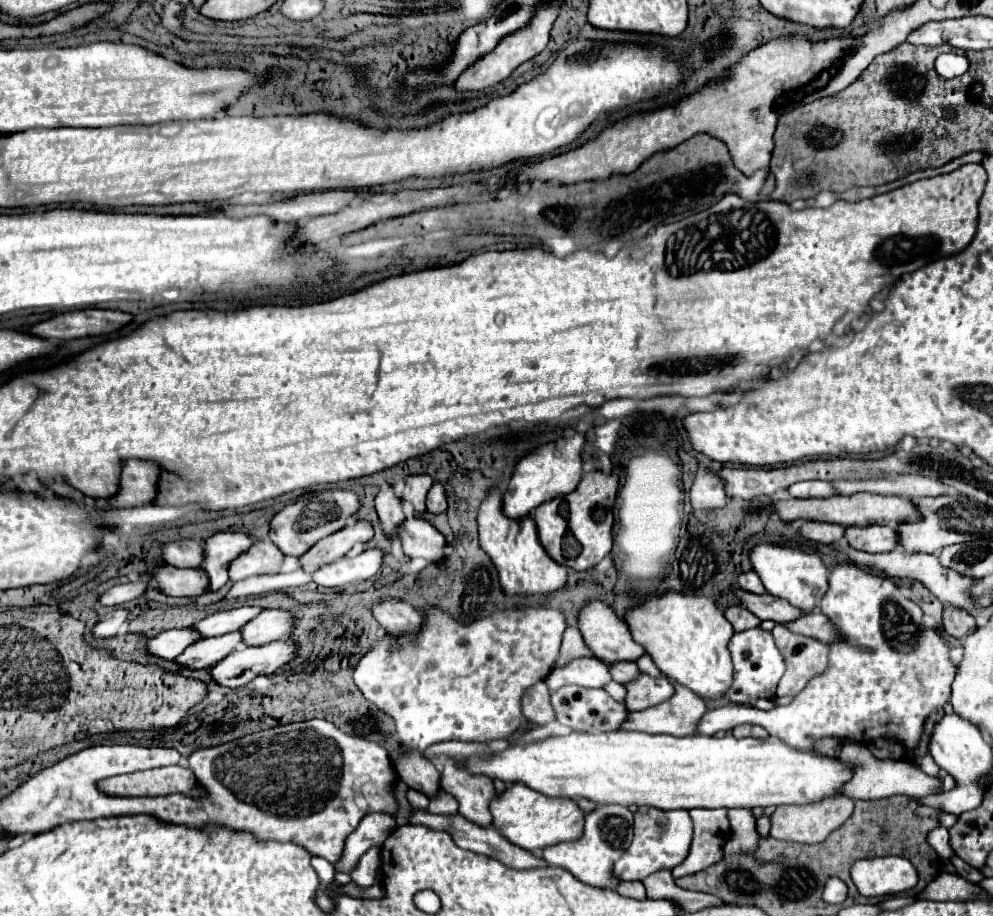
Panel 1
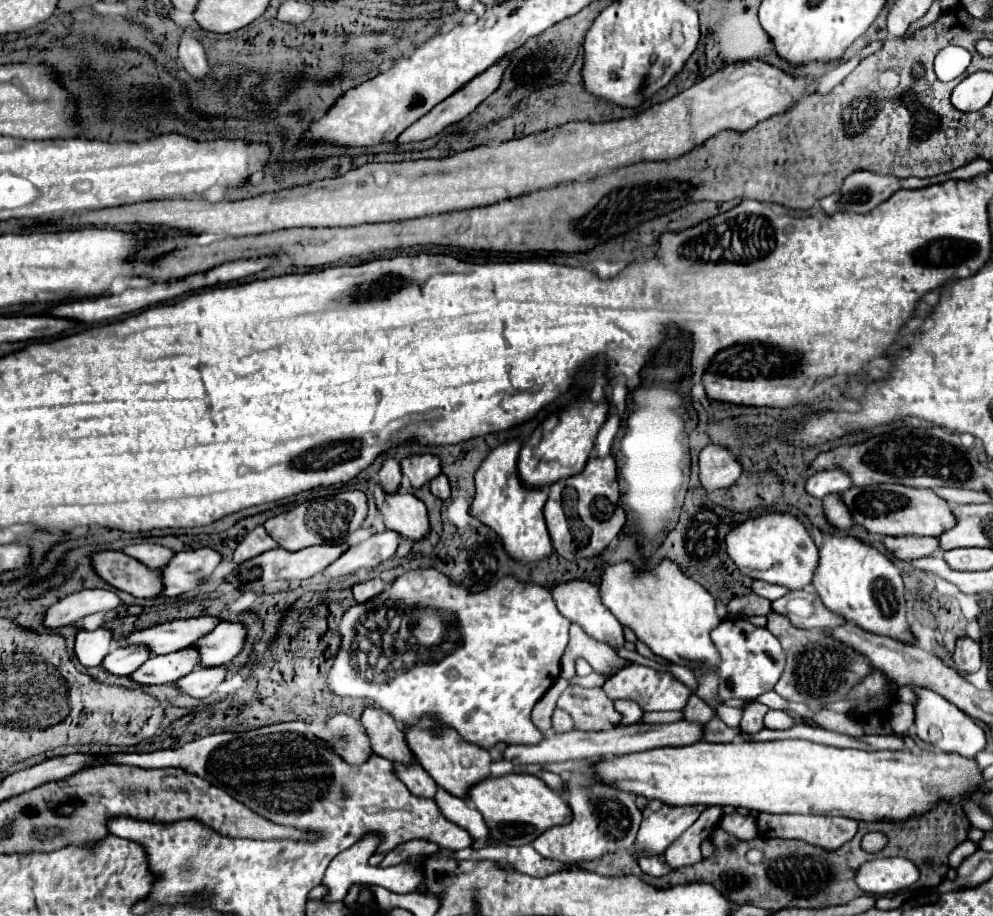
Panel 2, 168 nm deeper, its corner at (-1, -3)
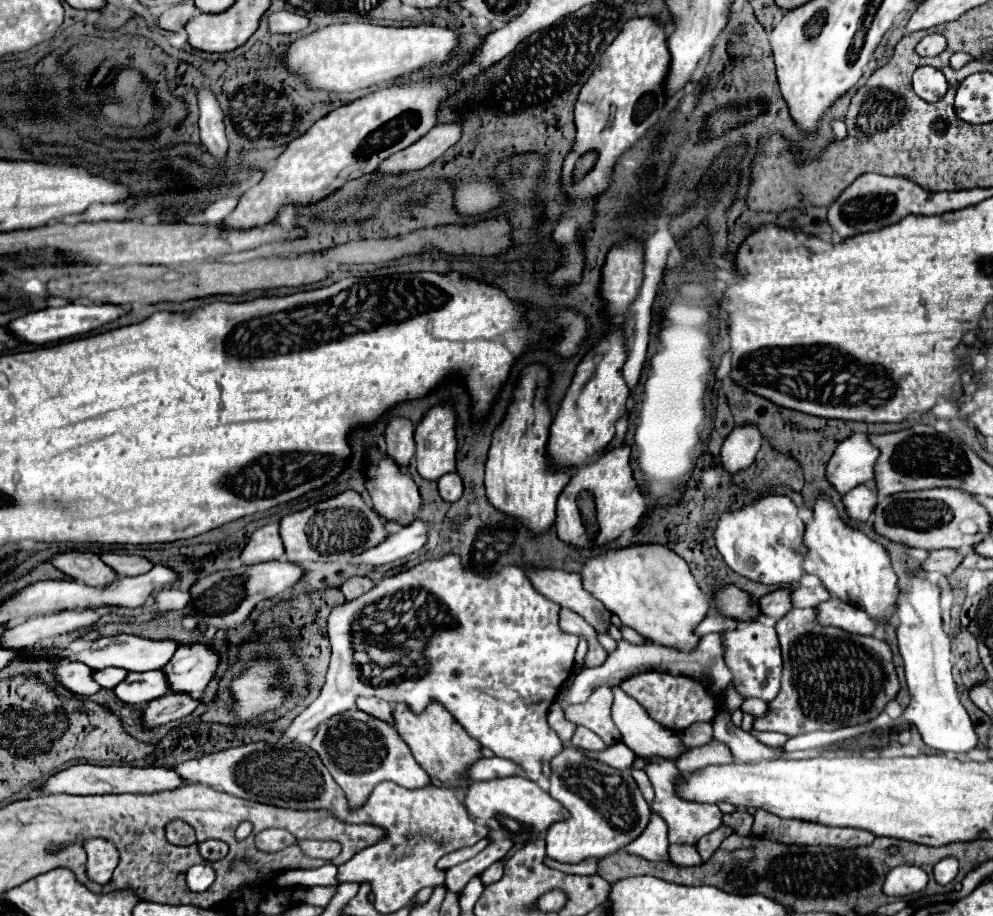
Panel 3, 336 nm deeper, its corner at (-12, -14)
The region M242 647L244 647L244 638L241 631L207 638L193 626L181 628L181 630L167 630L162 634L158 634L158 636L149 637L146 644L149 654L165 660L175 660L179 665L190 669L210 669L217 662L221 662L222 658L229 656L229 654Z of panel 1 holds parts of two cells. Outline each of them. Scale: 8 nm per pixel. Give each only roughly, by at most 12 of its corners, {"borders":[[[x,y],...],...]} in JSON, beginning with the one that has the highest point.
{"borders":[[[193,626],[149,637],[149,654],[174,660],[204,641]],[[241,631],[204,638],[174,660],[210,669],[244,647]]]}

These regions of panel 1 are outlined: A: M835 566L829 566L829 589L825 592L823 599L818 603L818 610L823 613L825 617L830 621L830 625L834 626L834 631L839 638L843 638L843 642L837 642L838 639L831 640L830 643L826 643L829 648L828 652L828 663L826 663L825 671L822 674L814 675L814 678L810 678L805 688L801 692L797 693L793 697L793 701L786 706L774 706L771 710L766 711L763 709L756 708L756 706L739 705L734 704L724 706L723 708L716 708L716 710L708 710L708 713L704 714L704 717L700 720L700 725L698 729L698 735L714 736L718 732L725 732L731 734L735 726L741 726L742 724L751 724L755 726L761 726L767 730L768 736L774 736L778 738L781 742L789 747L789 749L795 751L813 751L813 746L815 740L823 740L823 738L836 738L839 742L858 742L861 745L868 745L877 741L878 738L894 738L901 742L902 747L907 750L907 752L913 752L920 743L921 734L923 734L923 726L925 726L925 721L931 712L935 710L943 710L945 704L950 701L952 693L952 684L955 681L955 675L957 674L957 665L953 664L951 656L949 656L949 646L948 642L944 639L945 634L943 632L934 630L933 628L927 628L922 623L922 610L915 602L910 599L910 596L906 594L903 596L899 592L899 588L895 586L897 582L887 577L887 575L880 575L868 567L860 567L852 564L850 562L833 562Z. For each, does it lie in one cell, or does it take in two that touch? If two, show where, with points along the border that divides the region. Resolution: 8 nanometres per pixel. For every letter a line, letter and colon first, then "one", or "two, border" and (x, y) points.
A: one

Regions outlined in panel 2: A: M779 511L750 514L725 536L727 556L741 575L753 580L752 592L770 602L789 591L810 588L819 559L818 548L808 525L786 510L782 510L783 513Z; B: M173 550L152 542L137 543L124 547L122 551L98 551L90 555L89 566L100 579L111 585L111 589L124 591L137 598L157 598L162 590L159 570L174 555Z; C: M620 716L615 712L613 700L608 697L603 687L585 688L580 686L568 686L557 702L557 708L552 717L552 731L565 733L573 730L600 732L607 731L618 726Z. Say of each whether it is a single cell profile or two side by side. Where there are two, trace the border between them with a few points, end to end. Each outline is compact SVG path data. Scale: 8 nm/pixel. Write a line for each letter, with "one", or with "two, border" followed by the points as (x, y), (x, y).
A: two, border (753, 580), (759, 579), (783, 584), (790, 590)
B: two, border (120, 551), (142, 562), (149, 569), (158, 570)
C: two, border (556, 708), (561, 708), (570, 715), (575, 729)

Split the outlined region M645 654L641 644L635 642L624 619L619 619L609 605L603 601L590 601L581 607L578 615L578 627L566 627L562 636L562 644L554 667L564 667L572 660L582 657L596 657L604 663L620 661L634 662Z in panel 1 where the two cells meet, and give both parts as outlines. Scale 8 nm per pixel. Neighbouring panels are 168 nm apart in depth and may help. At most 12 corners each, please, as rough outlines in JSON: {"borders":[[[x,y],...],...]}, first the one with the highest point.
{"borders":[[[603,601],[581,607],[578,629],[596,659],[637,663],[645,654]],[[566,627],[554,667],[594,657],[578,627]]]}

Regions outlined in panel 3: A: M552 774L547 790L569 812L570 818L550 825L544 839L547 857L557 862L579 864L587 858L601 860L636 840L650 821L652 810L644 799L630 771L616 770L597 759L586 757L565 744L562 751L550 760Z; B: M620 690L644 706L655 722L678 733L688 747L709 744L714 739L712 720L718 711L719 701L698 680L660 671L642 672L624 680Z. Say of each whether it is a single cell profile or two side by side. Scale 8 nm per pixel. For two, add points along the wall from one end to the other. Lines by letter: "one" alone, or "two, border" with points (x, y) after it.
A: one
B: two, border (711, 721), (693, 723), (678, 733)

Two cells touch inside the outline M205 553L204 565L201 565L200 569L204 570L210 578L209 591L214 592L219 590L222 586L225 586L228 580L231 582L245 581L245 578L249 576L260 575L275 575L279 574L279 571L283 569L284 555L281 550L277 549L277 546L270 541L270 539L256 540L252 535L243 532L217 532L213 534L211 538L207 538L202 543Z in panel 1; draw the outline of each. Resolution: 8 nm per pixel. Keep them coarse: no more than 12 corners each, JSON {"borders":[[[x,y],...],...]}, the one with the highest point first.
{"borders":[[[217,532],[202,543],[209,591],[228,581],[233,560],[257,541],[243,532]],[[270,539],[257,540],[233,560],[228,580],[275,575],[284,555]]]}

